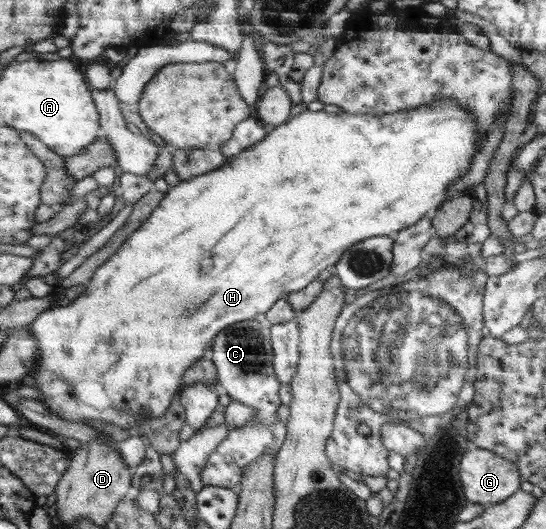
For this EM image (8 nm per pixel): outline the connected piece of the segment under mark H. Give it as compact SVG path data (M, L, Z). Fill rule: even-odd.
M444 96L436 97L436 100L433 102L422 104L419 108L408 108L408 110L400 110L393 114L382 114L381 116L373 116L372 114L349 114L344 111L338 115L335 113L327 113L322 109L320 111L307 110L302 112L302 114L298 114L295 118L290 118L286 123L276 126L271 133L267 133L261 142L250 146L247 150L241 152L241 154L233 157L228 164L223 164L219 170L214 170L193 177L188 181L181 181L176 186L170 187L165 198L160 200L159 206L153 210L152 215L143 222L143 225L133 231L125 239L125 242L119 246L117 252L115 252L113 256L110 256L105 263L95 270L90 282L87 282L84 292L73 299L70 304L67 303L65 307L61 308L61 306L57 304L51 309L44 310L41 314L39 314L39 316L37 316L37 318L30 324L30 328L32 328L33 334L37 339L38 352L40 353L40 356L36 360L36 367L34 368L31 379L27 382L28 385L32 385L39 389L39 398L42 405L45 406L45 408L48 408L51 412L54 412L54 414L59 414L59 417L61 417L63 421L69 421L69 423L74 424L85 424L84 421L100 420L107 422L107 424L117 426L124 431L127 431L127 433L137 435L137 429L143 425L143 421L145 421L145 419L161 419L161 417L166 414L168 408L172 406L172 399L175 398L177 388L182 386L184 374L188 371L188 367L191 367L192 364L198 362L199 358L201 358L201 354L205 352L205 348L211 344L213 336L218 336L223 330L231 326L233 323L239 323L255 318L257 314L265 314L267 310L273 306L274 302L277 302L277 300L281 297L289 295L290 292L301 291L303 287L306 287L309 283L317 279L317 275L321 272L321 270L333 268L334 264L337 263L338 260L342 258L342 255L345 254L345 252L355 243L365 239L370 239L372 236L387 236L390 232L399 232L405 228L409 228L417 224L423 218L422 216L426 215L427 212L434 212L437 210L438 206L447 202L447 199L445 198L447 187L451 184L451 182L453 182L453 180L457 180L459 176L462 176L467 168L469 168L474 155L481 149L480 144L484 141L484 139L480 138L481 135L480 128L478 128L478 121L474 118L474 114L472 114L468 108L460 106L456 100L453 100L452 98L444 98Z

